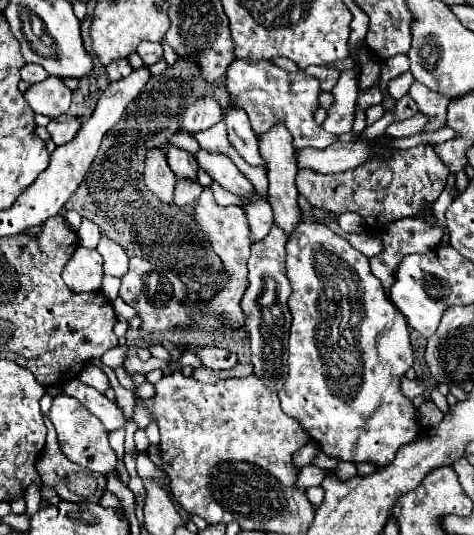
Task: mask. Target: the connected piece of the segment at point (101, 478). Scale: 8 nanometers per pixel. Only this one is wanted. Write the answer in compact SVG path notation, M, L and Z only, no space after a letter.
M46 419L44 423L46 423L46 427L48 427L48 439L46 439L42 457L40 457L36 463L36 469L41 477L42 485L44 485L44 487L54 487L56 493L58 493L58 497L64 499L64 501L72 501L72 503L80 503L80 501L98 503L100 497L102 497L104 491L106 491L106 475L88 471L88 469L78 467L78 465L74 465L72 461L68 461L68 459L64 457L64 453L58 449L58 439L56 439L56 429L54 429L54 425L52 425L48 419Z

